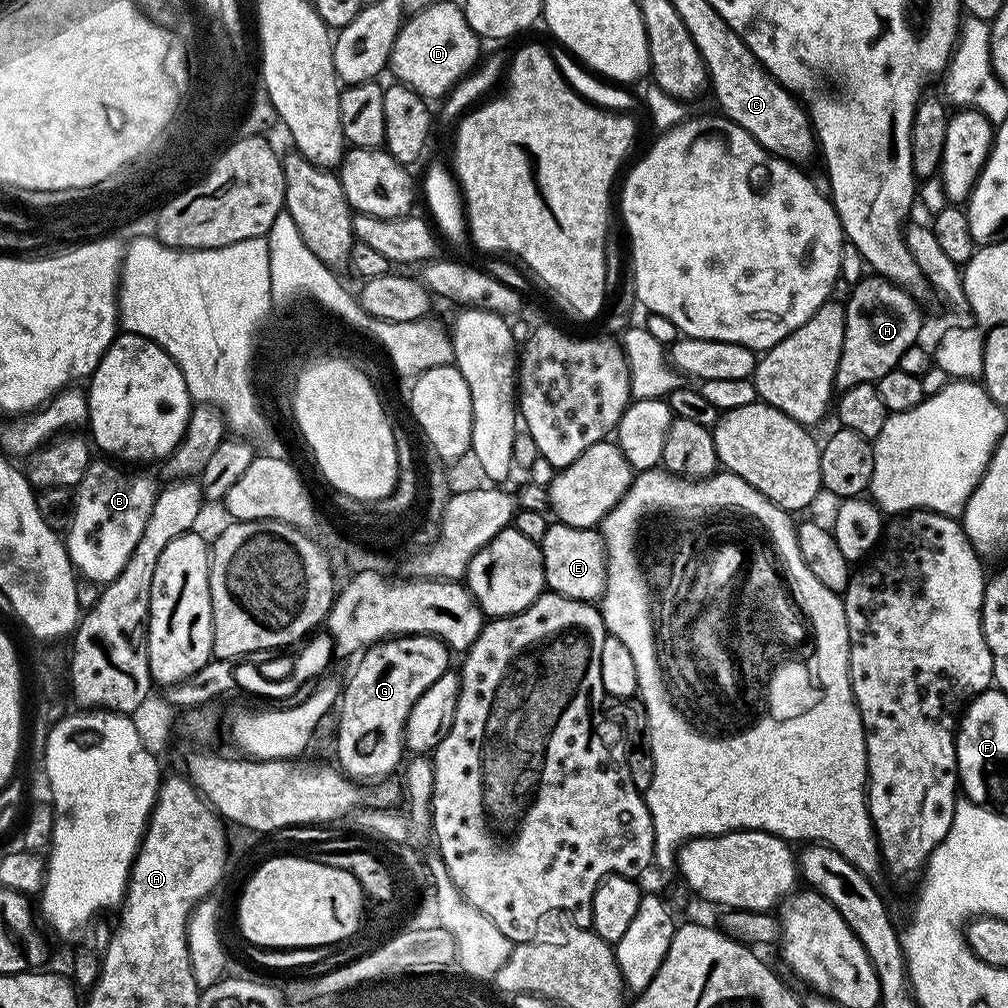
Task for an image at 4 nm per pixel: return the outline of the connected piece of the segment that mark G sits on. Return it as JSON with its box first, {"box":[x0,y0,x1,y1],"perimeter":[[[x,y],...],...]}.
{"box":[336,636,450,782],"perimeter":[[[394,636],[365,648],[359,653],[360,661],[352,672],[348,684],[343,685],[338,701],[340,721],[336,724],[336,760],[341,772],[349,778],[360,782],[375,782],[393,775],[392,772],[401,767],[405,759],[406,745],[404,727],[408,721],[410,710],[444,672],[449,671],[448,656],[450,649],[447,644],[434,636]]]}

